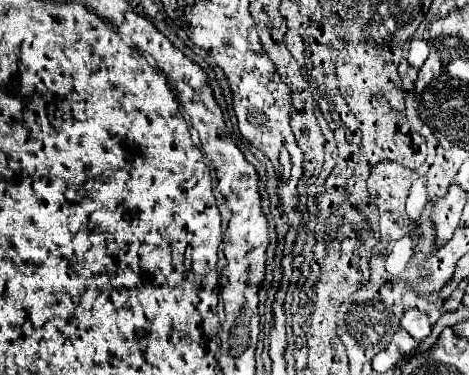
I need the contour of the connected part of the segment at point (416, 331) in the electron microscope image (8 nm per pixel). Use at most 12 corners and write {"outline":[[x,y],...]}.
{"outline":[[406,310],[400,326],[418,342],[432,332],[428,316]]}

